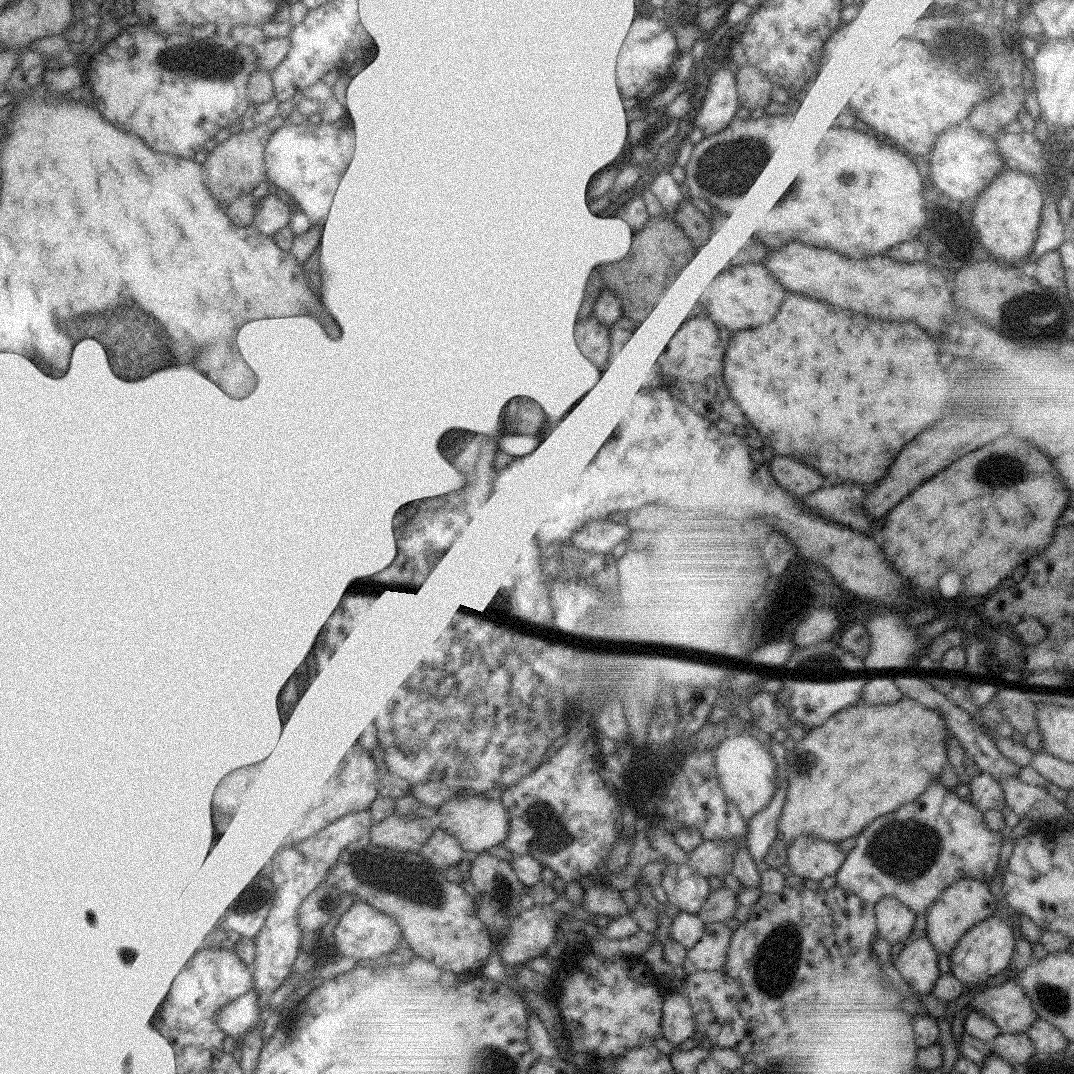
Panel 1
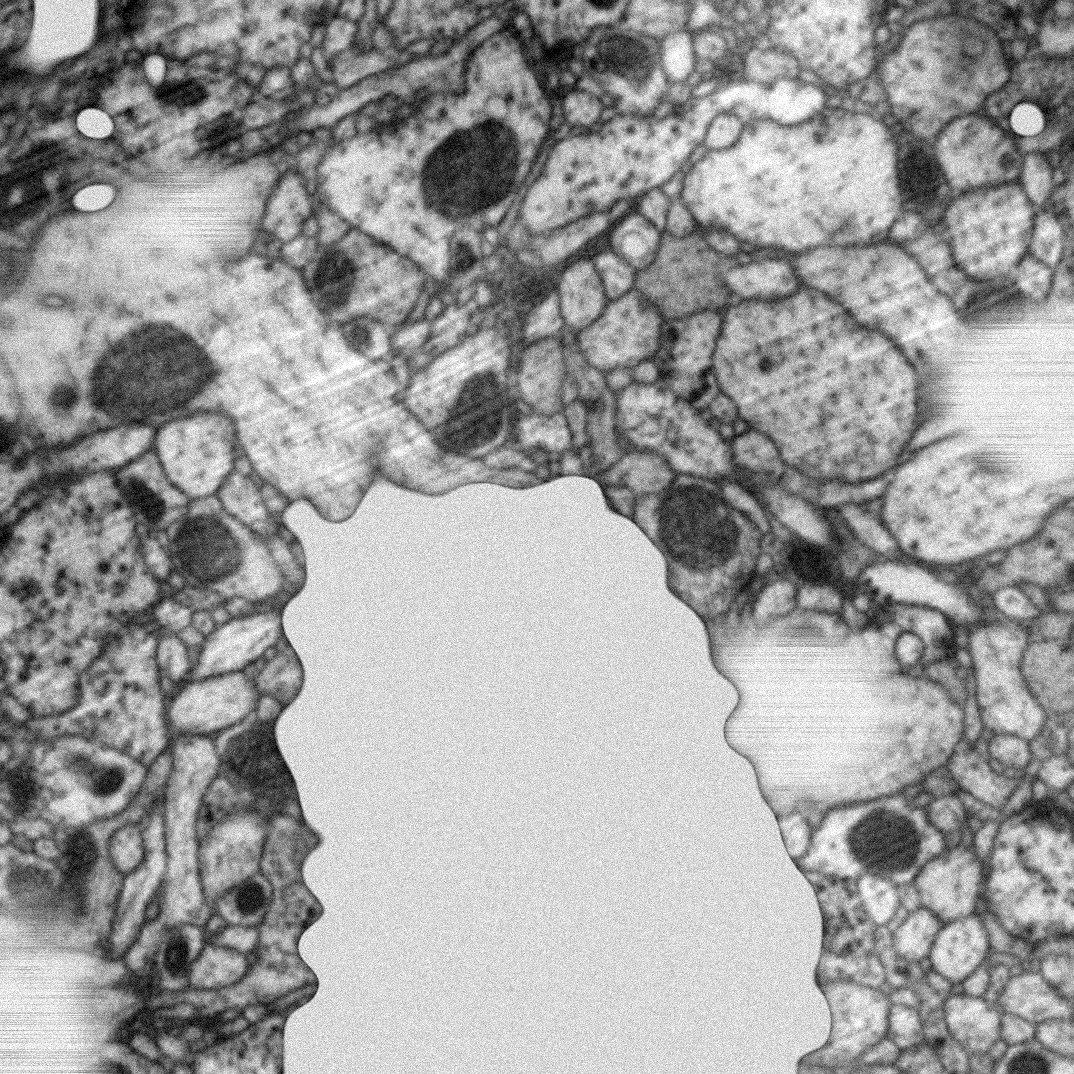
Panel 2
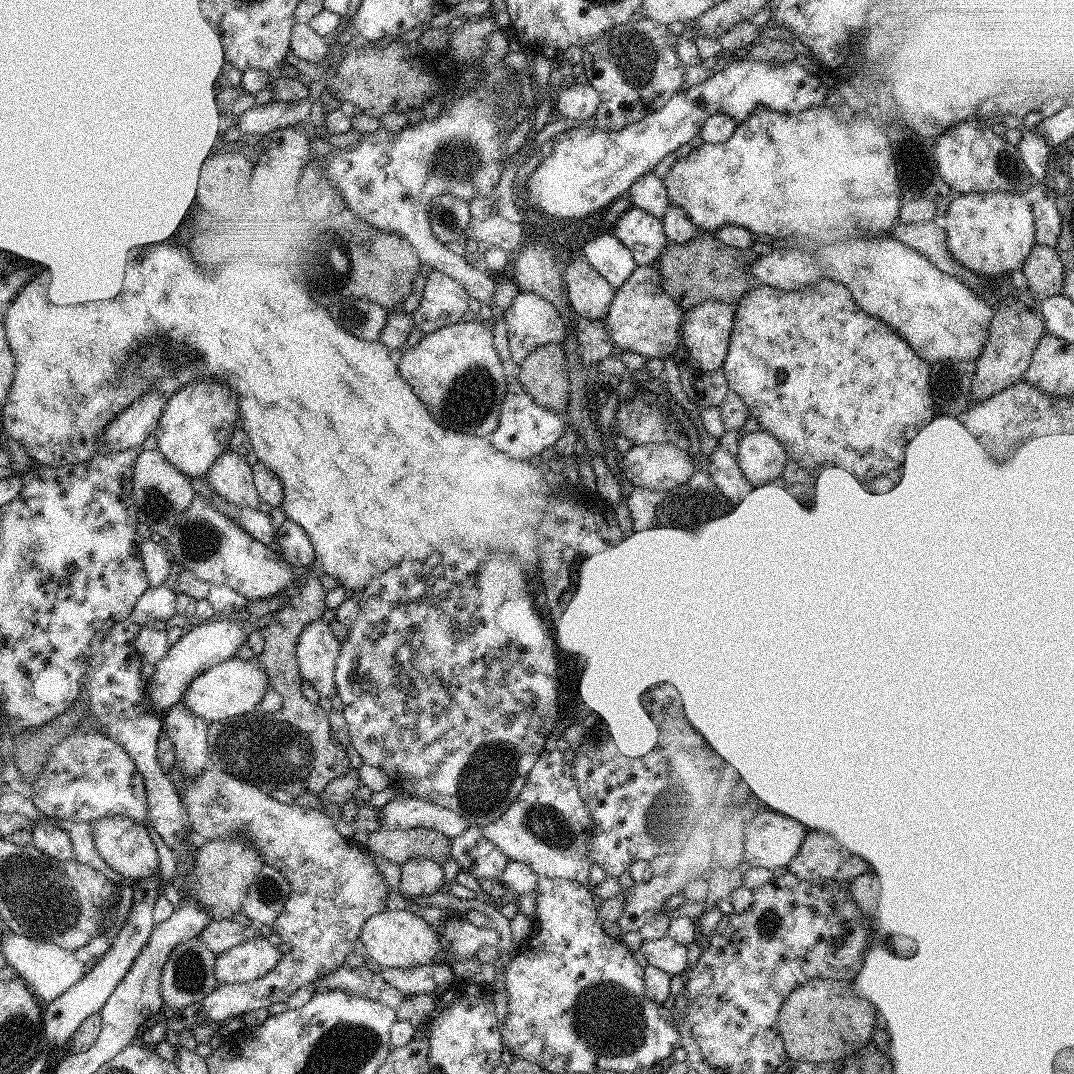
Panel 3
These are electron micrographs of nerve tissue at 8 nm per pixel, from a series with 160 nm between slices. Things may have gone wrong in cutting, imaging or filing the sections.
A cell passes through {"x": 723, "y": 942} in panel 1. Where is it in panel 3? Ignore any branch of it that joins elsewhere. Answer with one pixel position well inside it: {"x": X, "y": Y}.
{"x": 669, "y": 957}

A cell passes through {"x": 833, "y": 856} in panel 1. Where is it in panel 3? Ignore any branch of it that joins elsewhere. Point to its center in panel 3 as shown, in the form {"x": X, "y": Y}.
{"x": 771, "y": 841}

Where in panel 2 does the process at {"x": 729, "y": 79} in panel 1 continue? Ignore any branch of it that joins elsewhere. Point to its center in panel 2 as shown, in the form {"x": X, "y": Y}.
{"x": 722, "y": 134}

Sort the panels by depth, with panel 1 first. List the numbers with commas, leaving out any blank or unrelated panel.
1, 2, 3

